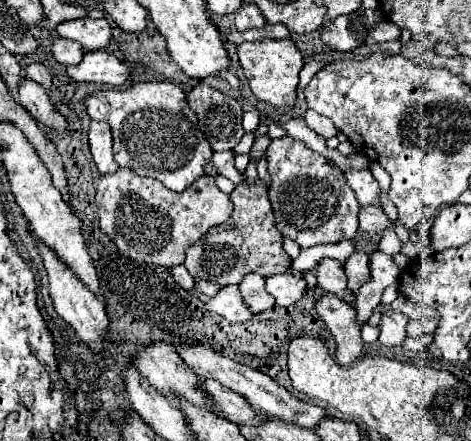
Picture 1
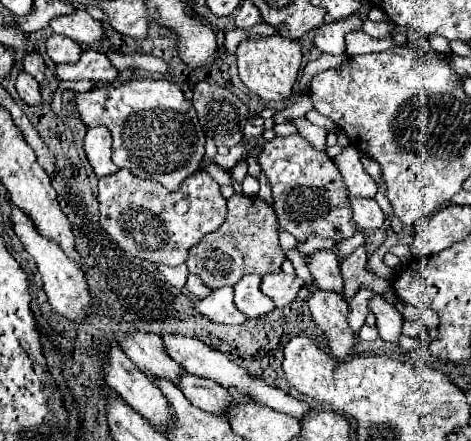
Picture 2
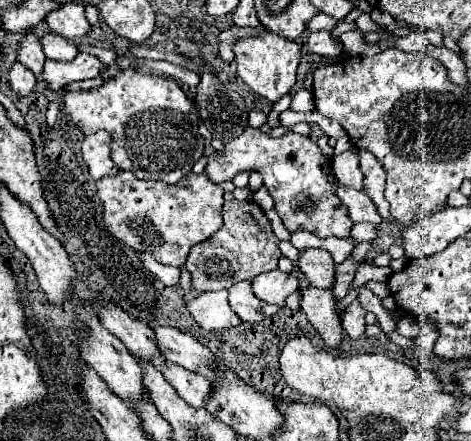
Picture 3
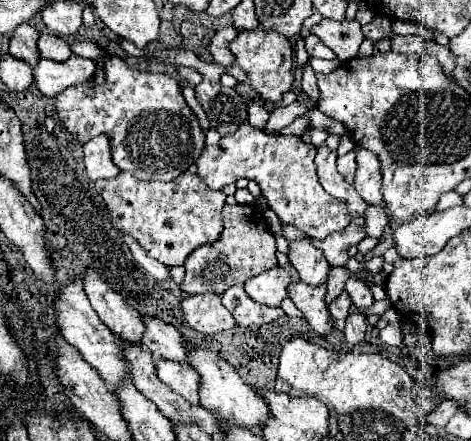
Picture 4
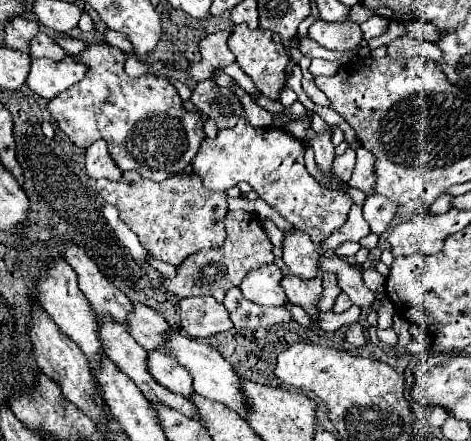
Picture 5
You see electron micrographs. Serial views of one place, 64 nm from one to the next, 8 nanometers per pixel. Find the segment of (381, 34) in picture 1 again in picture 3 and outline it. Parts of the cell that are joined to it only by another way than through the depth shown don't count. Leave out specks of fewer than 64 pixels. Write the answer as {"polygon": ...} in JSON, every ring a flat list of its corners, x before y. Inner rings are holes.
{"polygon":[[360,14,358,16,358,20,356,20,356,26,358,26,358,30,360,32,374,32,374,30,378,30,378,24,370,18,370,14]]}

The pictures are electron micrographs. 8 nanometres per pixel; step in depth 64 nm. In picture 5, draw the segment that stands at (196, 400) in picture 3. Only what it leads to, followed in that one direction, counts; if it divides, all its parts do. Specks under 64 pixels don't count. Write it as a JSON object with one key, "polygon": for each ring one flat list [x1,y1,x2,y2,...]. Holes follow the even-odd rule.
{"polygon":[[150,350,148,358,148,372,152,374,152,378,156,378,156,382,164,388,168,388,170,392,182,394,184,398,194,394,192,388,192,376,174,360,172,354,164,352,164,350]]}

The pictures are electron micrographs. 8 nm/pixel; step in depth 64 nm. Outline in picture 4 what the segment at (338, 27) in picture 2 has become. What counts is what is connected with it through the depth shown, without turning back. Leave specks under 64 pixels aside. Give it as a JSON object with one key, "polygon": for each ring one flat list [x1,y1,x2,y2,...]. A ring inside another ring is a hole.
{"polygon":[[310,34,304,42,306,42,306,52,308,52,310,58,326,58,326,60,334,60,336,58,336,54,330,48,326,48,316,36]]}

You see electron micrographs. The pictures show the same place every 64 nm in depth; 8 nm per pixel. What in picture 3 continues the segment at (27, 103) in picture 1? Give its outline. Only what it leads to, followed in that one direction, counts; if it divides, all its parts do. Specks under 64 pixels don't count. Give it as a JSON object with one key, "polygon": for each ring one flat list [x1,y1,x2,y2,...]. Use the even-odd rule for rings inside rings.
{"polygon":[[14,62,10,72,8,72,8,82,12,86,12,90,16,90,22,96,30,96,34,90,34,74,28,72,28,68,24,68,20,62]]}

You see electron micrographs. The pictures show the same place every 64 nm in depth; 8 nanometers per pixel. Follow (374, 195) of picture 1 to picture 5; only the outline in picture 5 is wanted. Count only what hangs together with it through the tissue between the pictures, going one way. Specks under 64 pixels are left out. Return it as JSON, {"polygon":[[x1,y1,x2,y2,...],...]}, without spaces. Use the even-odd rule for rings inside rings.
{"polygon":[[348,148,342,156,336,156,336,160,332,160,332,174,334,174,338,180,348,182,350,176,352,176,354,164,356,164,356,152]]}

